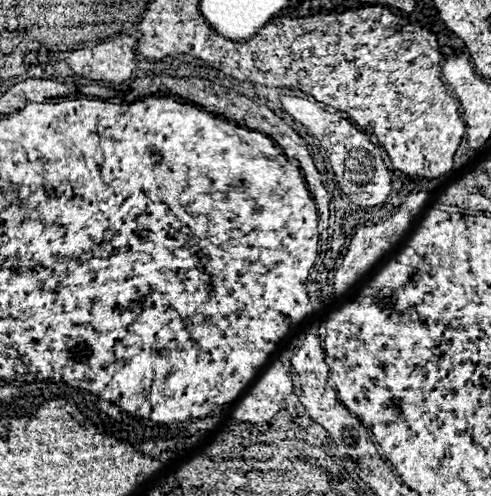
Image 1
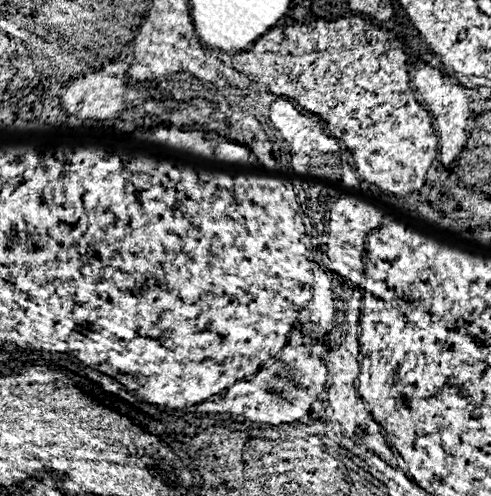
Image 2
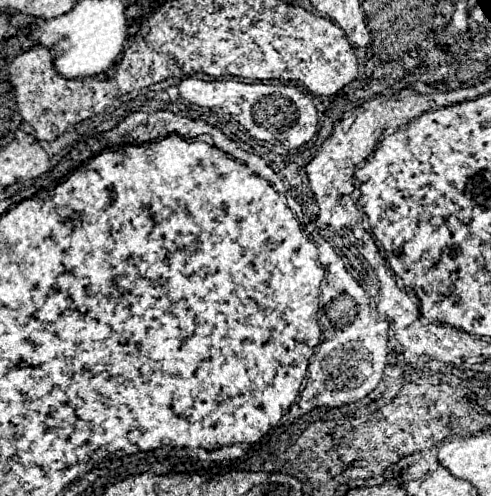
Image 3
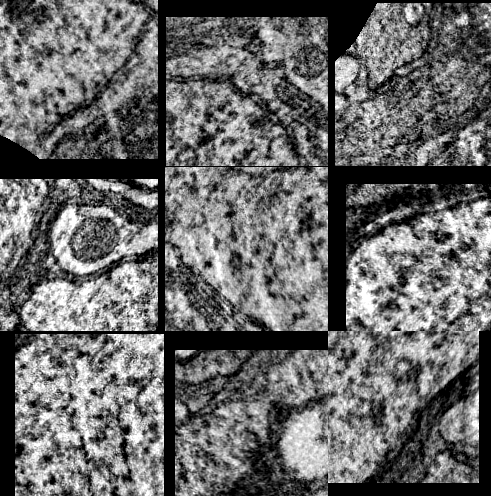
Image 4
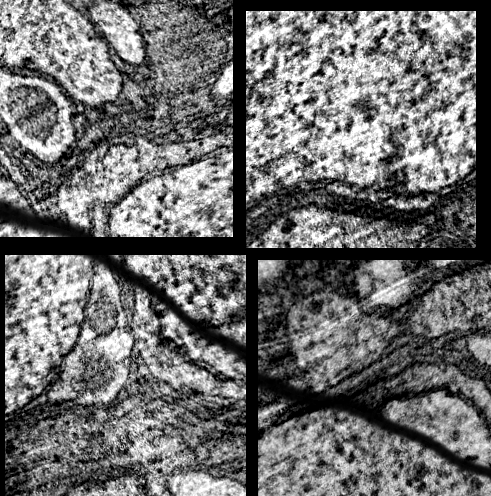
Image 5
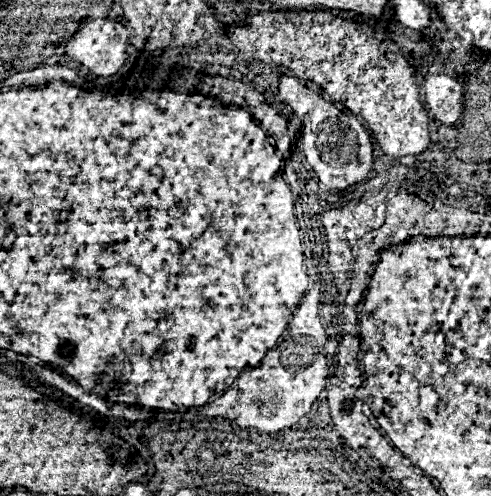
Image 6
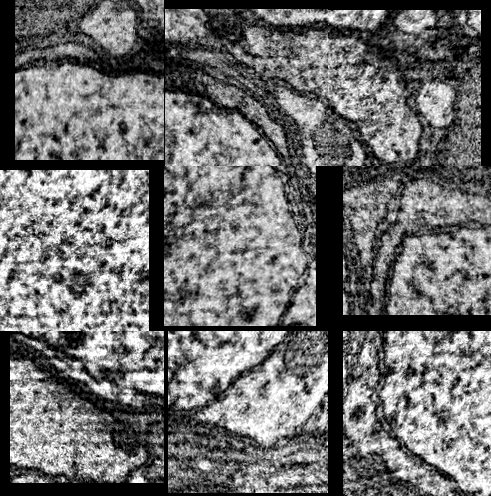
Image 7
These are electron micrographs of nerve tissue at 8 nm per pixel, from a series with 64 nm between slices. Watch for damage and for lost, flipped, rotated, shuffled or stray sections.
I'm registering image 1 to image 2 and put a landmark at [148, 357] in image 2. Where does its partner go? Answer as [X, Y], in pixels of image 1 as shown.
[145, 373]

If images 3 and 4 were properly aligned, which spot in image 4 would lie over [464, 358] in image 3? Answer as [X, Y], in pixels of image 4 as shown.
[175, 54]

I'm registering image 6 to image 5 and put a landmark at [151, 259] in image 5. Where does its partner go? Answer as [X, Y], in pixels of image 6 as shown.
[397, 297]

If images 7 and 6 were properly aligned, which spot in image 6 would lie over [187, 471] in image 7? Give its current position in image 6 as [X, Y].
[189, 465]

